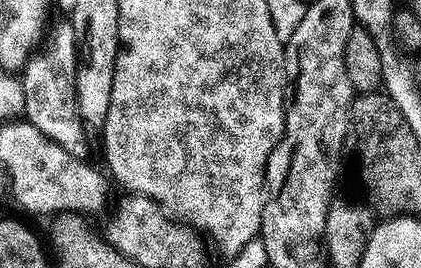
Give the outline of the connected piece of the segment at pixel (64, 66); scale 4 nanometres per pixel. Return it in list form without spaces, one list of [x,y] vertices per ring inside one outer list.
[[[69,20],[51,26],[19,74],[25,97],[23,114],[32,126],[43,132],[43,136],[55,140],[59,148],[71,152],[77,158],[85,158],[89,150],[85,143],[87,133],[77,111],[76,100],[77,33]]]

